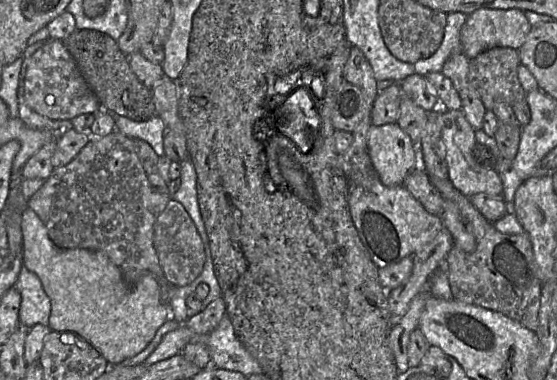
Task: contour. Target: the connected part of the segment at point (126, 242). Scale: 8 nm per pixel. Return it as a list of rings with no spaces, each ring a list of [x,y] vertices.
[[[114,131],[90,142],[68,164],[54,168],[43,185],[27,200],[27,207],[36,212],[51,241],[60,248],[85,248],[103,252],[121,271],[129,285],[136,284],[145,274],[153,274],[161,285],[162,301],[168,305],[175,286],[169,284],[154,247],[154,225],[165,210],[170,195],[155,192],[137,155],[133,139]]]

